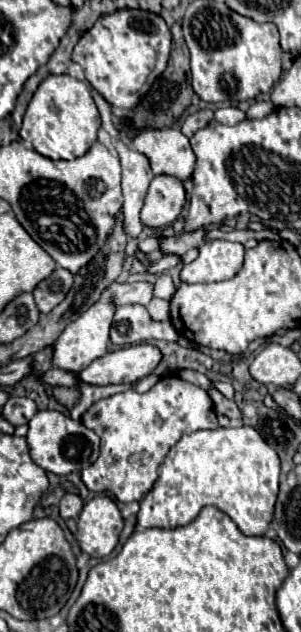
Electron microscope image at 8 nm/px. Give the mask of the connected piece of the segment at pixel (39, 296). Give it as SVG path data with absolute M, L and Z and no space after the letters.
M57 268L49 278L39 282L37 288L33 290L37 308L43 314L49 314L57 304L61 304L71 286L73 286L73 274L65 268Z

